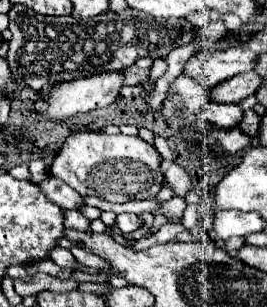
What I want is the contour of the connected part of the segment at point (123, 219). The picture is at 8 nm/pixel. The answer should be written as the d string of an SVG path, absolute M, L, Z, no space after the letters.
M118 215L116 223L118 223L118 227L120 227L120 231L124 235L128 235L128 233L132 233L132 231L136 231L136 229L142 227L140 215Z

